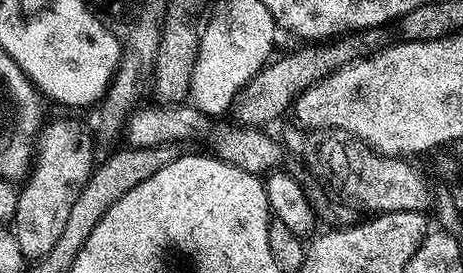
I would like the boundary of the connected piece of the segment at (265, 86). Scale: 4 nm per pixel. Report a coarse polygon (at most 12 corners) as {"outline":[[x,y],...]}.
{"outline":[[355,41],[315,43],[266,64],[229,117],[267,127],[309,86],[359,60]]}

